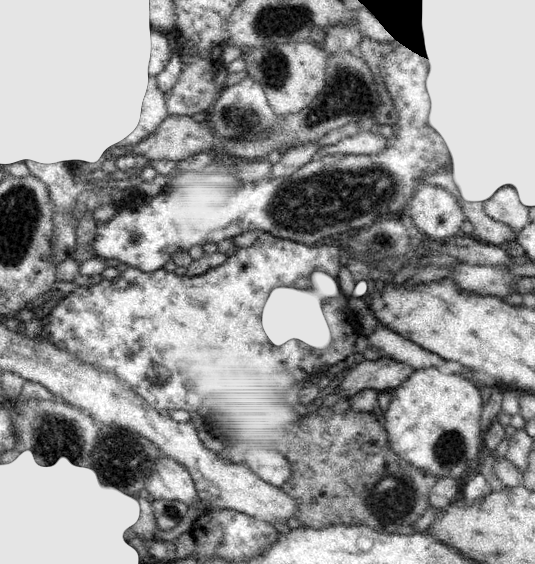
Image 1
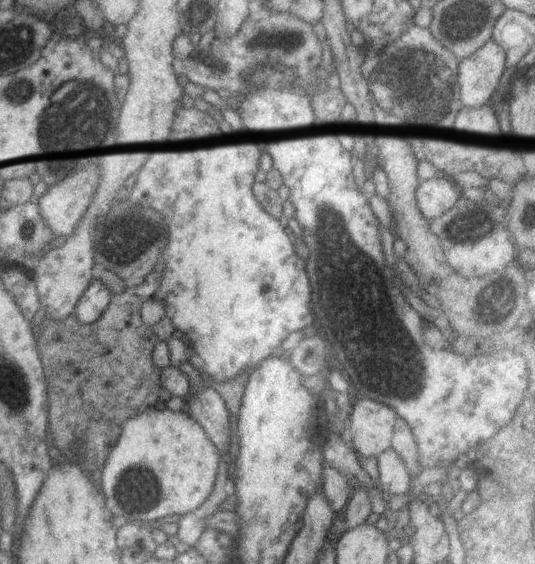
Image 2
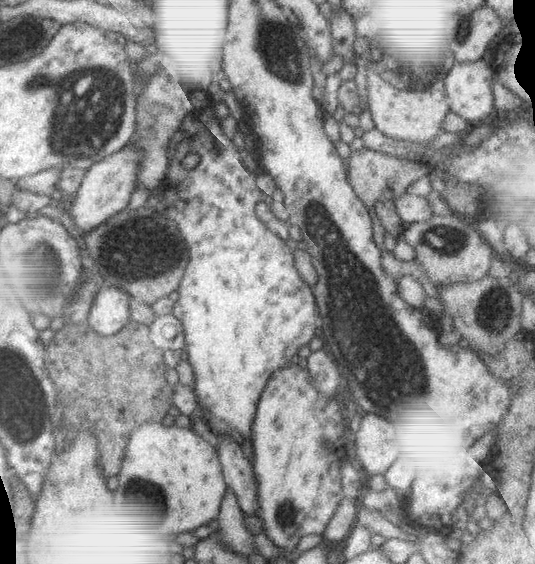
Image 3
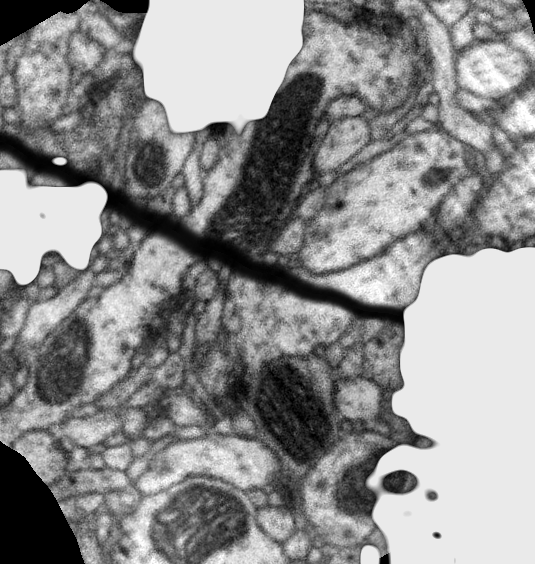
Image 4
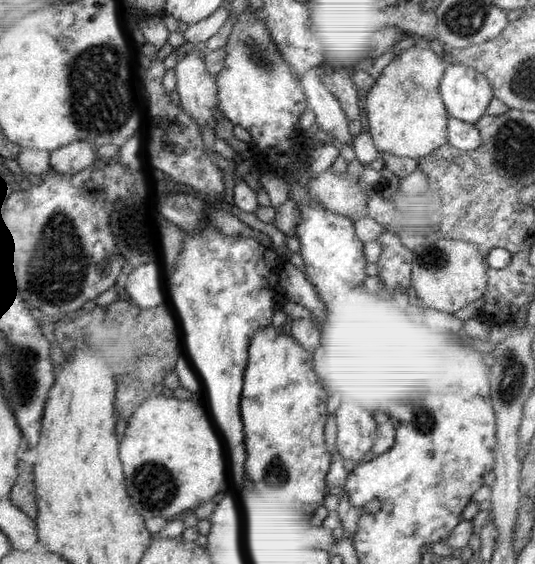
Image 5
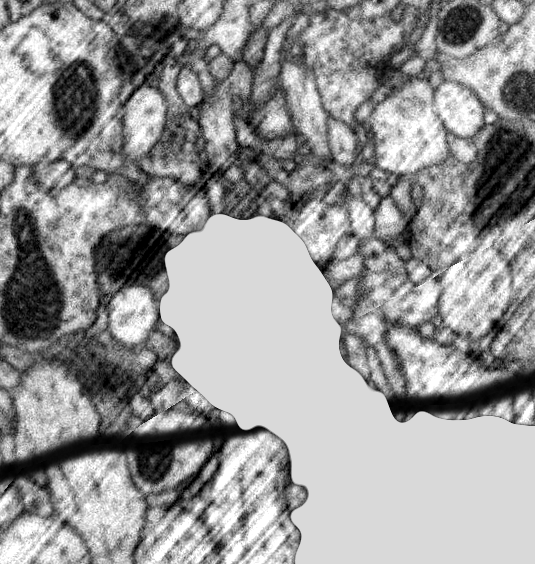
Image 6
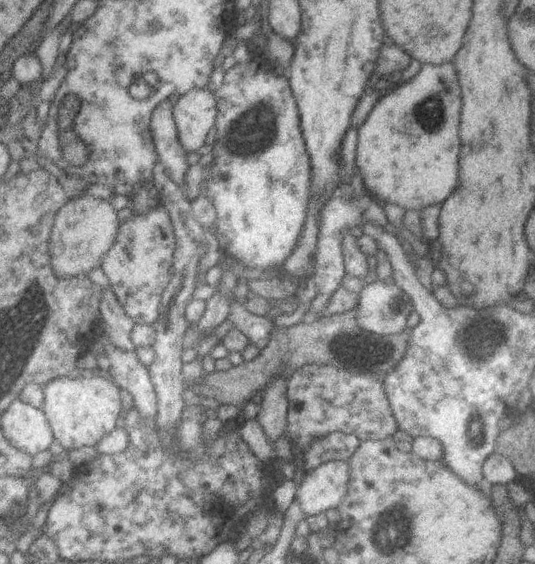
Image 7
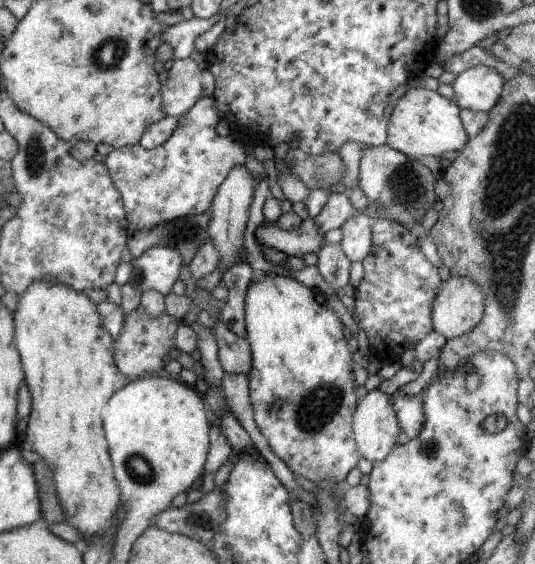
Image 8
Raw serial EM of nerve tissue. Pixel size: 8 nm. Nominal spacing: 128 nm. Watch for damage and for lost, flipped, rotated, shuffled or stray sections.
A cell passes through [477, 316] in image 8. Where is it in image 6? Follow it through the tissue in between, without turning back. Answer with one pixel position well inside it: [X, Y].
[476, 288]

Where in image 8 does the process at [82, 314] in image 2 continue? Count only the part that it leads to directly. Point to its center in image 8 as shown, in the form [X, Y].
[158, 269]

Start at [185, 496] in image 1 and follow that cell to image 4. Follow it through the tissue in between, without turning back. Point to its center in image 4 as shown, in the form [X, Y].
[248, 463]

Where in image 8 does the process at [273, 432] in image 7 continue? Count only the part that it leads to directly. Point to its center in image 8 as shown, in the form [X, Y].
[228, 212]

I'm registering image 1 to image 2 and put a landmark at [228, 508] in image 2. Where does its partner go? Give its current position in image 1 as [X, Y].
[487, 370]

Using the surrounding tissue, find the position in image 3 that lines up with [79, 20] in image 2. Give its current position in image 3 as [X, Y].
[88, 17]

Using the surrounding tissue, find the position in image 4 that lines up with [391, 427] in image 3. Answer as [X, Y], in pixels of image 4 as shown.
[325, 135]

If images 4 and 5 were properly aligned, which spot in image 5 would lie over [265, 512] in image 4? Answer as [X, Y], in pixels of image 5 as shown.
[78, 158]

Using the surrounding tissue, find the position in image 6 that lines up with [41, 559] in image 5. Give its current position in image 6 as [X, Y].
[43, 533]

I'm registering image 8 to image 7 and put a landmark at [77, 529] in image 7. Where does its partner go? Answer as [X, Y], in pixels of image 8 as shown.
[403, 1]

